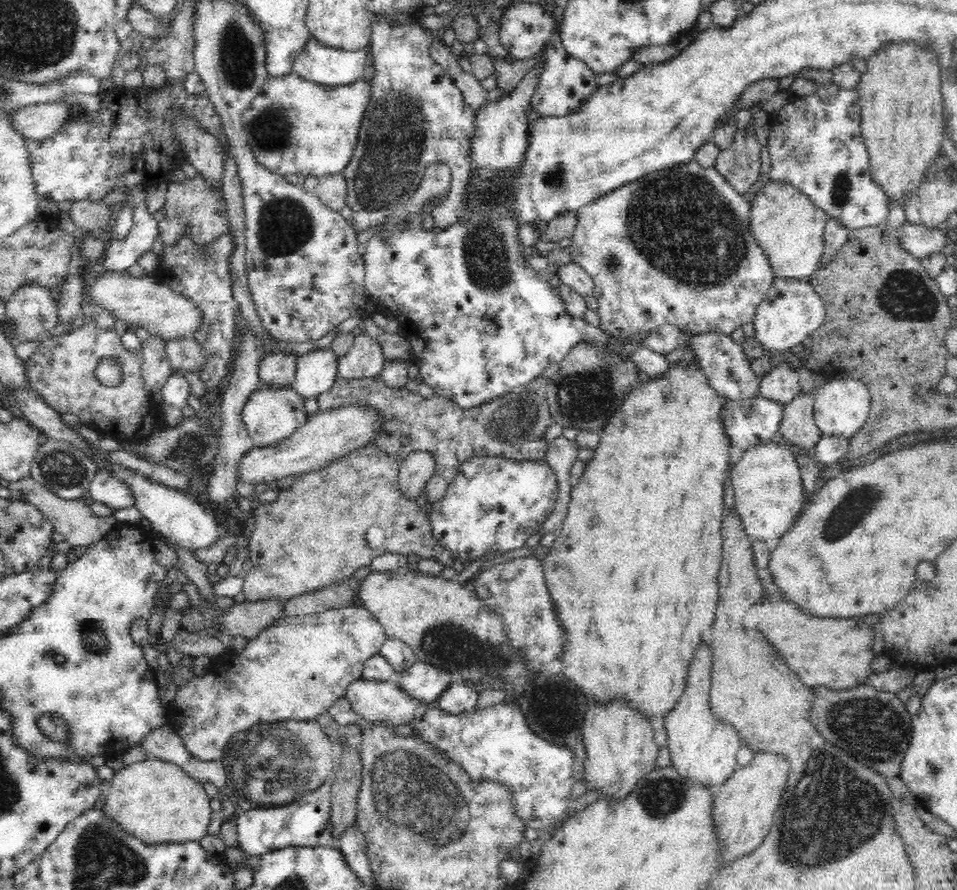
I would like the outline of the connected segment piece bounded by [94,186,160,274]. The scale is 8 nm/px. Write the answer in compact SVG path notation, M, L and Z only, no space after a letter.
M134 186L134 190L130 193L135 202L133 209L134 225L130 234L122 241L116 239L107 243L104 256L94 274L103 271L124 272L136 264L144 252L151 250L152 244L160 236L158 222L147 210L146 202L142 199L142 190L143 186Z

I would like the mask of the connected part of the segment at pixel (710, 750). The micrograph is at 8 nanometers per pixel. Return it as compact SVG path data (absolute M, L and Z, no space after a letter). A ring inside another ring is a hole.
M702 644L690 662L690 670L686 676L686 687L683 688L676 708L664 717L671 765L682 777L682 780L696 781L706 789L724 785L730 776L738 770L736 754L738 754L740 746L743 745L733 726L720 723L712 715L712 705L710 704L712 670L713 654L706 644Z

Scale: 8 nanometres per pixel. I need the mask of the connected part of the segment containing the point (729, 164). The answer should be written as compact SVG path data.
M752 125L745 129L738 129L735 132L734 142L728 148L721 149L720 156L716 160L716 171L734 186L736 193L740 195L747 193L761 176L760 150L762 150L762 145L756 139Z

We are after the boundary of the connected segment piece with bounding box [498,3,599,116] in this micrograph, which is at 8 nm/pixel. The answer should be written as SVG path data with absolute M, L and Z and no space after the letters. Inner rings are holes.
M512 3L508 6L498 22L498 36L511 57L517 60L532 56L541 58L538 65L542 66L542 72L531 98L533 110L542 116L566 116L578 110L581 102L599 87L594 81L596 72L565 51L559 34L560 22L554 20L556 16L544 13L544 8L539 4Z

